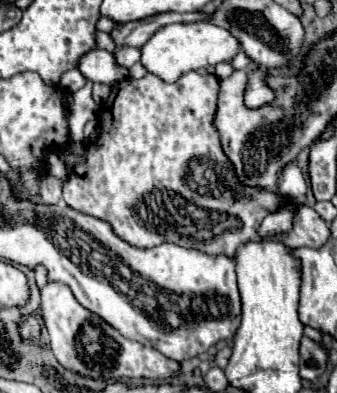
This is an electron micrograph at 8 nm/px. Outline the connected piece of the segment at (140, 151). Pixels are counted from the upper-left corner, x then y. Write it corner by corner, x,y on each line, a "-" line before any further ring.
186,72
184,76
180,76
176,82
168,84
164,80
160,80
158,76
154,74
148,74
140,80
124,80
116,86
116,92
114,92
114,98
102,106
98,110
98,136
94,142
88,142
84,146
84,162
82,164
76,164
72,174
68,176
66,184
64,184
64,192
62,192
62,198
68,206
72,206
74,210
78,212
84,212
84,214
90,214
90,216
96,216
100,220
106,220
112,224
114,232
128,240
130,244
136,244
138,248
152,248
156,244
160,244
160,240
172,240
174,244
180,244
180,246
186,246
186,248
200,248
202,252
208,252
208,254
226,254
226,256
234,256
236,254
236,248
240,244
246,244
250,240
262,240
258,236
258,228
260,228
260,222
264,220
266,214
270,212
276,212
280,210
284,204
286,204
286,198
276,192
276,190
262,190
258,186
246,186
242,184
242,180
236,176
236,170
234,170
234,164
228,160
228,156
224,154
222,150
222,144
220,144
220,134
218,134
218,128
214,126
214,116
216,116
216,100
218,100
218,78
212,76
212,74
206,74
206,76
200,76
198,72

